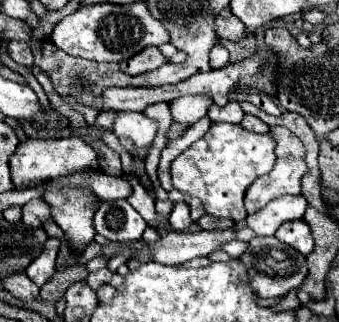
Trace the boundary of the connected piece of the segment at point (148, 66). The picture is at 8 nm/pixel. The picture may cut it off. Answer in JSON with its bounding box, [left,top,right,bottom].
[119,47,167,75]

